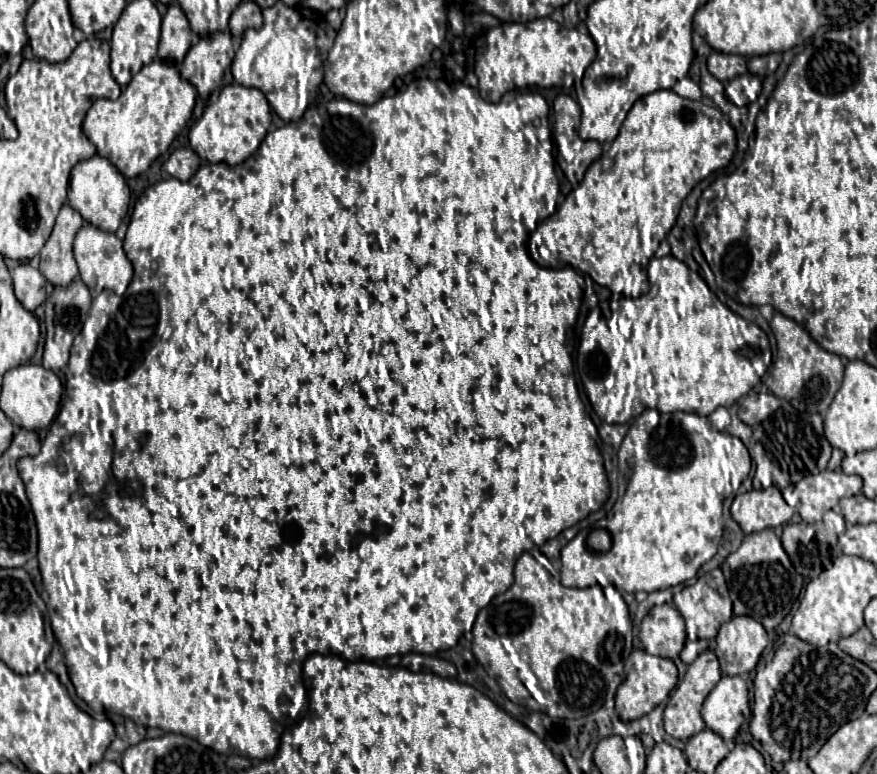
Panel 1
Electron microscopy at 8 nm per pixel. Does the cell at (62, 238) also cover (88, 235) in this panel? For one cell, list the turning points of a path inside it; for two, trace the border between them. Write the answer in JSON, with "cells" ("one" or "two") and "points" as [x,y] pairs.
{"cells":"two","points":[[79,278],[79,267],[73,254],[73,242],[85,221]]}

